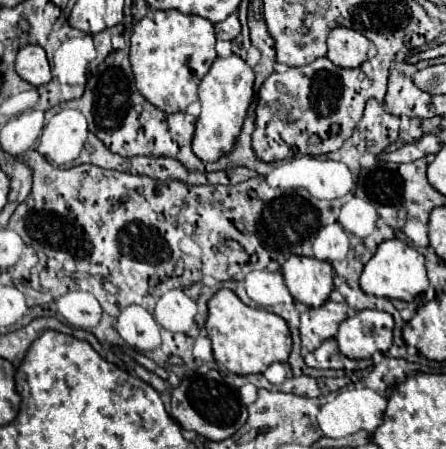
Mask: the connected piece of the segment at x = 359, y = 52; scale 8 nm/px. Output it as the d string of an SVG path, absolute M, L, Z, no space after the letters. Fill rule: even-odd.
M337 26L331 30L327 38L327 58L341 68L357 68L367 60L369 52L369 38L363 36L361 32L345 26Z

